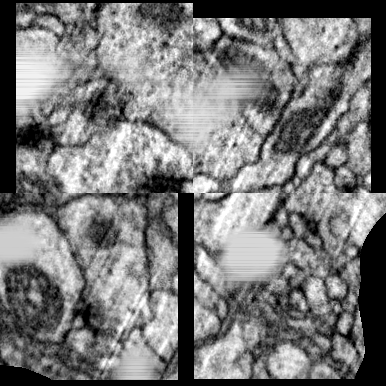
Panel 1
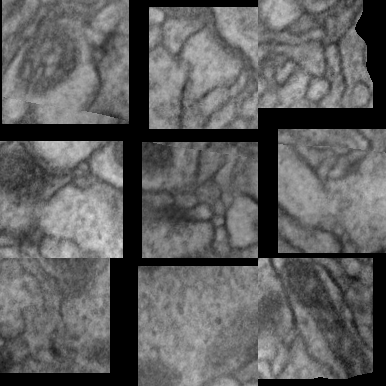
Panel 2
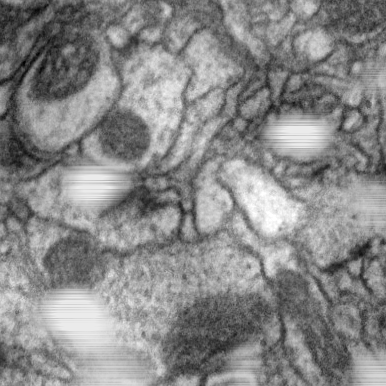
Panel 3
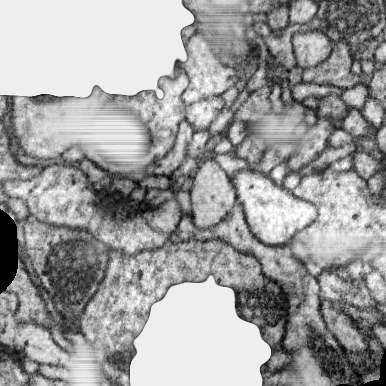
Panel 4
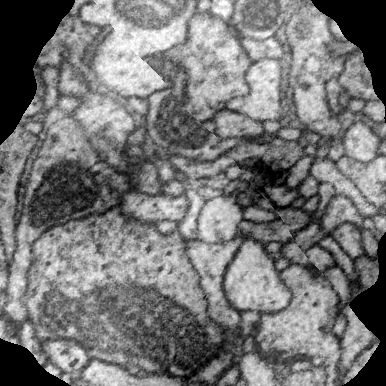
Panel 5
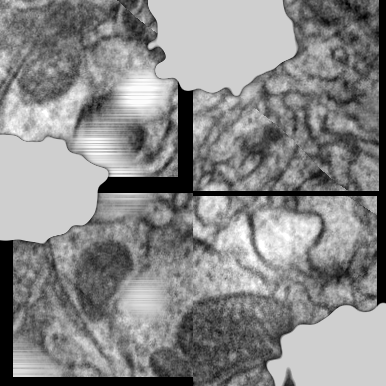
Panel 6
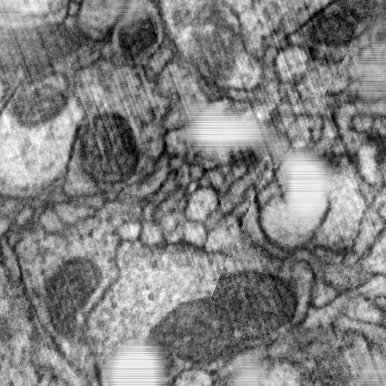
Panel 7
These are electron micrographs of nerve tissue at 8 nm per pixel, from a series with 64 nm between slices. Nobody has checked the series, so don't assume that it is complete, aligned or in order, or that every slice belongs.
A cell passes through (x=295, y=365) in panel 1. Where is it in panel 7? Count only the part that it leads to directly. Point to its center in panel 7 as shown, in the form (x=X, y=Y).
(x=291, y=65)

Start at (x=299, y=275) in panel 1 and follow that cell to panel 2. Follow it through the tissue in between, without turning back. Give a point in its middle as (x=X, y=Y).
(x=268, y=102)

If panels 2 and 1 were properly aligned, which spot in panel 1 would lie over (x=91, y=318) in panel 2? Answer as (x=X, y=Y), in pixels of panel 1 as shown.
(x=129, y=46)

